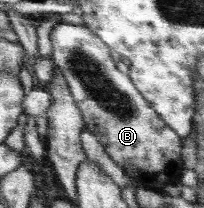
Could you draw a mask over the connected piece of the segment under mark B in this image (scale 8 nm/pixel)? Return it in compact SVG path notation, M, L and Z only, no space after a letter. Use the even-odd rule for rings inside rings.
M60 23L49 31L49 46L52 61L60 69L69 92L75 100L75 105L81 112L84 128L89 129L101 142L107 155L117 163L132 178L139 187L163 190L167 184L173 184L182 178L183 149L187 149L187 136L178 134L163 119L159 118L157 111L139 93L128 75L117 69L115 57L110 55L110 47L85 25L73 23Z

